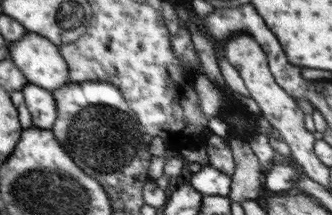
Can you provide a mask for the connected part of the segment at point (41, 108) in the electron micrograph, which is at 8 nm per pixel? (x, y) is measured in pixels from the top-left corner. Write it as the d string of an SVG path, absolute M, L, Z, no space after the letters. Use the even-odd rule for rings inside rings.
M28 83L21 91L26 106L30 110L34 126L42 130L51 130L56 126L57 99L53 95L53 91L32 83Z

